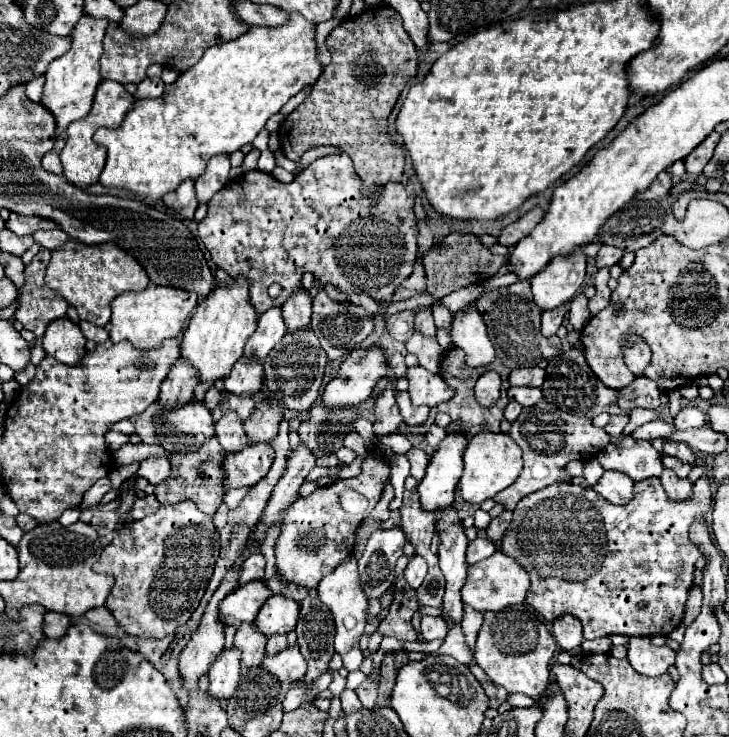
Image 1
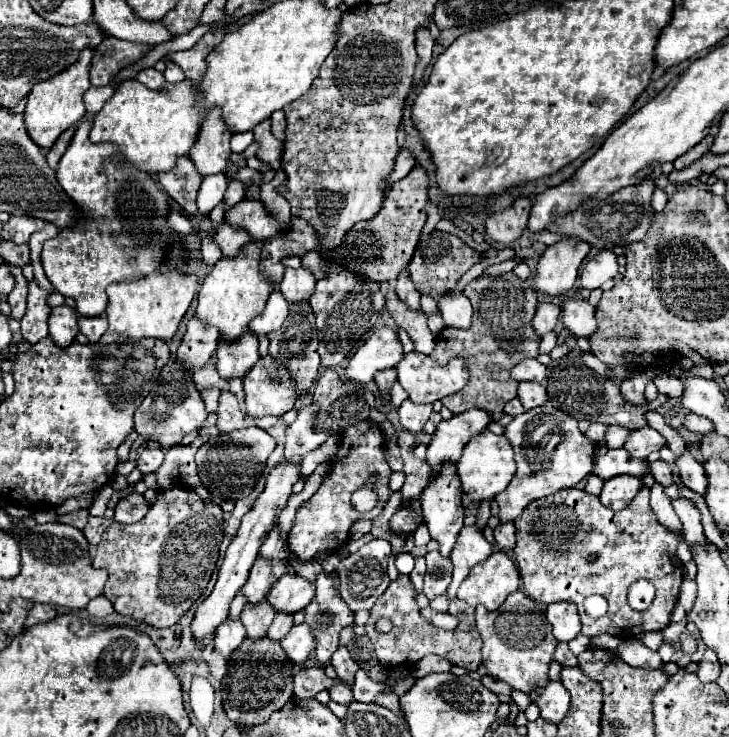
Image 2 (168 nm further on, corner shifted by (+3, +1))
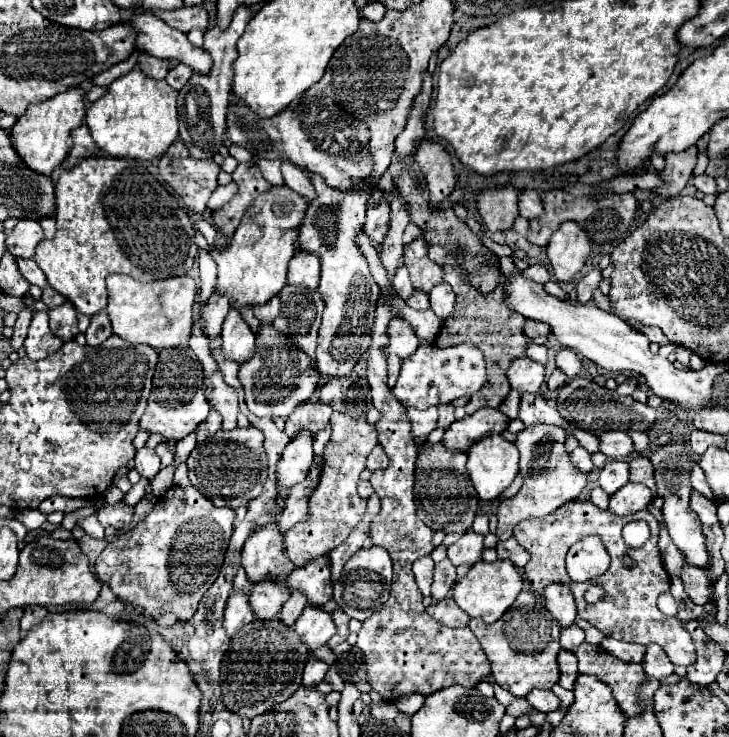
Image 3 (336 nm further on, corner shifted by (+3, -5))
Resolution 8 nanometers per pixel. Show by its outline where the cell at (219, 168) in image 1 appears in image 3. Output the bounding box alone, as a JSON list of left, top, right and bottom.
[178,6,254,160]

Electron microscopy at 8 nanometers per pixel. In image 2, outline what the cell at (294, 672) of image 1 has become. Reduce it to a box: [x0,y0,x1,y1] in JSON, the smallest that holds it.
[282,622,316,664]

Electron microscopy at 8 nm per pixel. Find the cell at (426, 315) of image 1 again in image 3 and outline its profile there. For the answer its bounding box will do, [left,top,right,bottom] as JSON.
[392,266,414,300]

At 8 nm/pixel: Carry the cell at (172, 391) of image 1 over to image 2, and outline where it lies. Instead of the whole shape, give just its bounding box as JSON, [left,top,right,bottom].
[176,318,218,372]

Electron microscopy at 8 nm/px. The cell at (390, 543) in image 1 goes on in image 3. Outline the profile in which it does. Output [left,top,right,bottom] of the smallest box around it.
[334,546,392,620]

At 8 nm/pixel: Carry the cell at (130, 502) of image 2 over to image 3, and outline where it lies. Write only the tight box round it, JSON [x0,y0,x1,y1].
[96,502,134,530]

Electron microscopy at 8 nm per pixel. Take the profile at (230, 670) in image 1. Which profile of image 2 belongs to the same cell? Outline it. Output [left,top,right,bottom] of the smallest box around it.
[214,618,246,656]

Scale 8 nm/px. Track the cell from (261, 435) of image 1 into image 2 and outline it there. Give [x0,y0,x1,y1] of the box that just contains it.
[242,354,300,418]

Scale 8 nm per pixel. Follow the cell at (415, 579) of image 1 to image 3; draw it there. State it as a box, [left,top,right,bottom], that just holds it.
[412,556,434,598]

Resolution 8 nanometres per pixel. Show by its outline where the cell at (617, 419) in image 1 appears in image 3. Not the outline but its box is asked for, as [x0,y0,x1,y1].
[572,446,594,472]

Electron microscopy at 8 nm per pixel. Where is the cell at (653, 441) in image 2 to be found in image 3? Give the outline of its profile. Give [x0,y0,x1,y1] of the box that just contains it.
[600,432,634,460]

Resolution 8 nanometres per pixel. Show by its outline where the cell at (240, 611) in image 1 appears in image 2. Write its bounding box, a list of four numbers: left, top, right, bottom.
[242,558,288,604]

